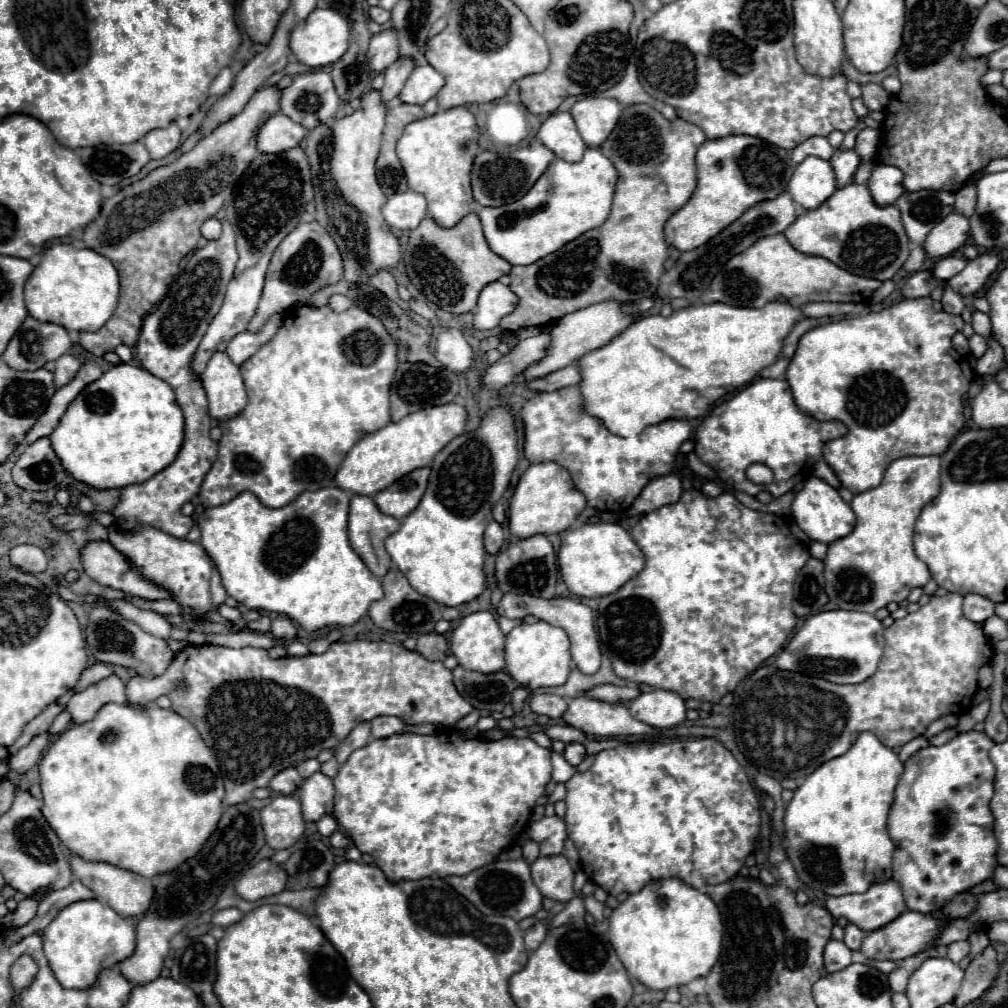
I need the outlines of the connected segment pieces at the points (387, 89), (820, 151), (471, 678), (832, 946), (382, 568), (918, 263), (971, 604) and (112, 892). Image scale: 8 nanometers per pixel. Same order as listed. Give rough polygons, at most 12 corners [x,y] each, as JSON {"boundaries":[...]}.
{"boundaries":[[[412,57],[398,59],[384,71],[382,101],[392,103],[414,71]],[[810,137],[792,151],[798,165],[814,155],[830,159],[834,153],[826,137]],[[458,665],[458,693],[476,709],[502,711],[516,689],[506,671]],[[828,941],[824,967],[828,973],[846,969],[854,961],[844,941]],[[352,497],[350,545],[376,577],[390,571],[384,541],[400,521],[372,497]],[[912,247],[906,273],[920,271],[926,259],[922,247]],[[966,595],[964,615],[984,623],[994,603],[982,595]],[[70,859],[74,877],[122,917],[142,917],[154,883],[108,863]]]}

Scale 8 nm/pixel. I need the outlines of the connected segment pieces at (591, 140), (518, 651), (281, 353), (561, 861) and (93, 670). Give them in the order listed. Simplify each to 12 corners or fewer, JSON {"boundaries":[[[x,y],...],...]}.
{"boundaries":[[[584,97],[570,109],[588,147],[616,127],[622,103]],[[522,623],[506,637],[506,671],[528,691],[564,685],[566,631]],[[302,305],[240,373],[204,507],[284,507],[390,423],[396,345]],[[564,855],[538,857],[532,879],[548,899],[574,897],[574,871]],[[96,663],[82,673],[76,691],[110,677],[110,665]]]}

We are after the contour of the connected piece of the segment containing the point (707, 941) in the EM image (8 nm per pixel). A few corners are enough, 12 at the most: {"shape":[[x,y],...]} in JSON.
{"shape":[[652,881],[610,917],[626,971],[650,989],[706,977],[716,903]]}

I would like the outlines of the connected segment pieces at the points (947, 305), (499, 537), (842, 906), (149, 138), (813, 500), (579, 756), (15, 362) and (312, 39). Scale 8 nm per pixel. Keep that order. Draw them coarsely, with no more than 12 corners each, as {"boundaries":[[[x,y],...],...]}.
{"boundaries":[[[950,289],[944,291],[942,305],[950,315],[962,315],[966,305]],[[490,521],[484,533],[484,547],[496,555],[504,543],[498,521]],[[896,881],[828,897],[826,909],[862,931],[906,911]],[[176,123],[154,129],[142,143],[152,159],[162,159],[180,145]],[[810,477],[792,515],[820,543],[846,537],[856,523],[834,487]],[[568,743],[564,757],[576,765],[586,755],[584,745]],[[26,317],[2,359],[40,369],[72,347],[62,325]],[[314,9],[290,35],[296,61],[326,67],[348,49],[348,23]]]}

